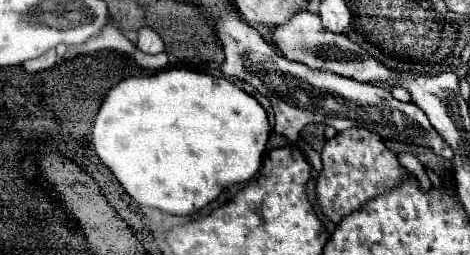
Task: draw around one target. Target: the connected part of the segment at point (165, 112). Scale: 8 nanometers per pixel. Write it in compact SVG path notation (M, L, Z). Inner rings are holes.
M168 68L154 75L123 79L107 93L95 117L93 149L135 203L171 215L191 215L215 201L225 187L247 183L257 173L269 135L271 127L267 113L259 101L225 77L211 77L211 74L185 68Z

